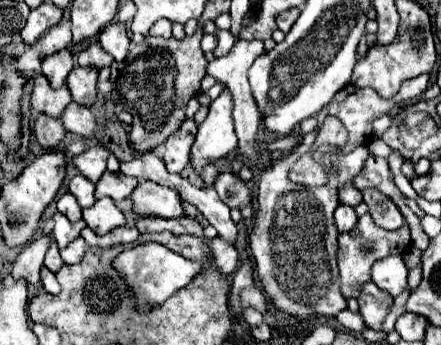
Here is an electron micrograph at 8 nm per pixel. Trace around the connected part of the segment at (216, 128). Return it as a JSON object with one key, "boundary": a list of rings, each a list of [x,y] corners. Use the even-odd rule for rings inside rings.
{"boundary":[[[224,89],[210,105],[210,113],[202,125],[198,125],[196,139],[192,143],[190,151],[190,165],[196,173],[202,173],[202,169],[210,163],[216,163],[222,157],[228,157],[232,151],[236,151],[236,133],[232,123],[232,93]]]}

